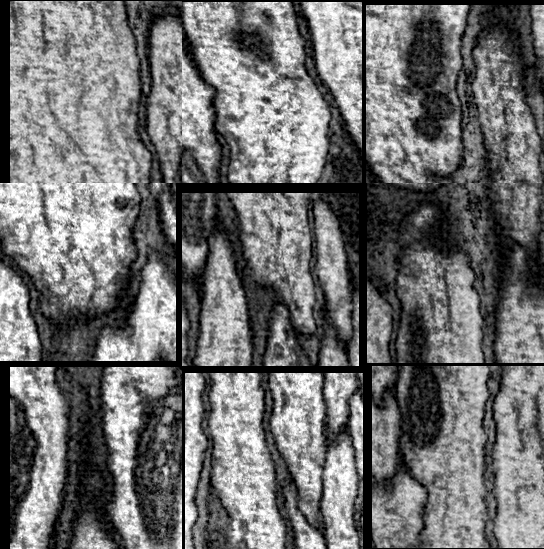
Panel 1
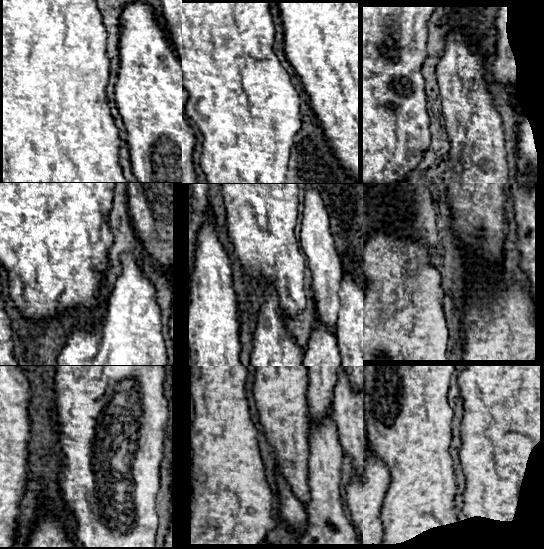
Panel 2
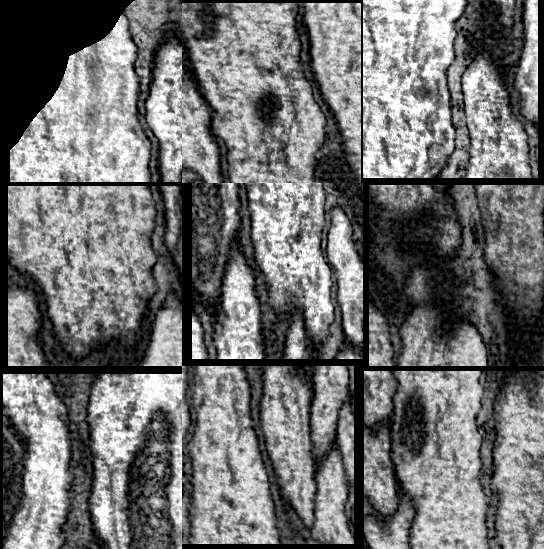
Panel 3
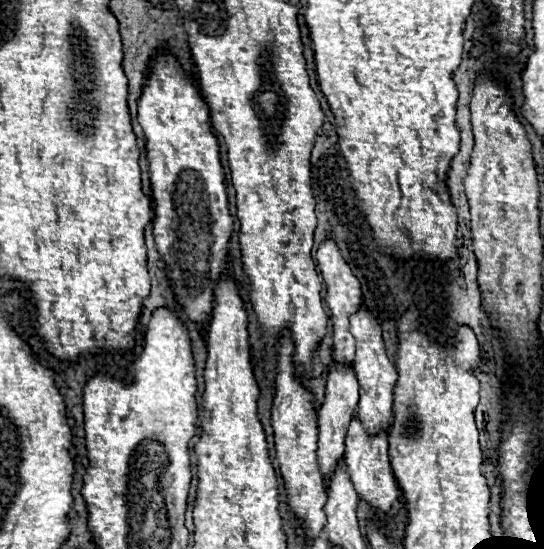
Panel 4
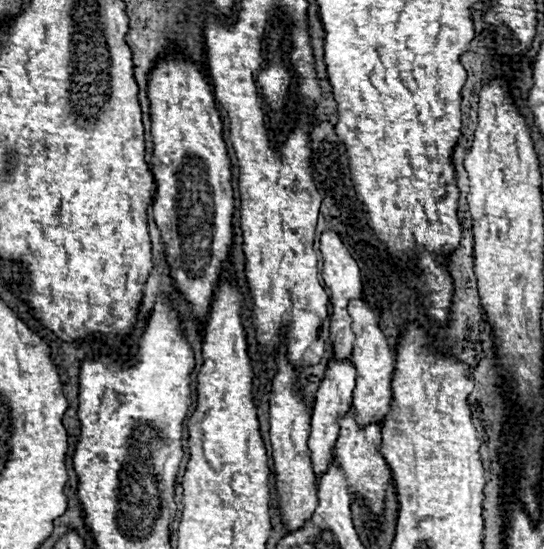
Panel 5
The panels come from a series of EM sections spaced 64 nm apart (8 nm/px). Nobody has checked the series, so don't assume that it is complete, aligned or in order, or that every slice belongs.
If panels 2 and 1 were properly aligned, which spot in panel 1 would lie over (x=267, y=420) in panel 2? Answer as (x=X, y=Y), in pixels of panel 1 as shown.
(x=284, y=451)

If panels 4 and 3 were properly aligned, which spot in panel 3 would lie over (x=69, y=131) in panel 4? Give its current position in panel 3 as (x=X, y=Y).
(x=79, y=129)

